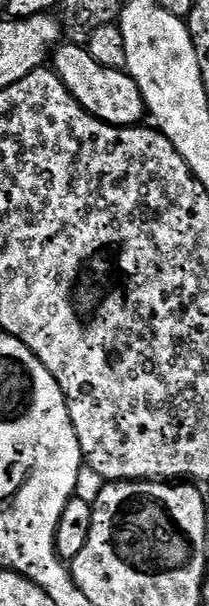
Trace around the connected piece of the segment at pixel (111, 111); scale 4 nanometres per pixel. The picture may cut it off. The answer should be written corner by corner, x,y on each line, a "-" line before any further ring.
67,41
56,47
53,70
57,77
61,77
65,89
69,89
69,93
73,93
76,101
93,117
114,127
134,127
144,122
147,106
141,97
141,89
137,89
137,81
133,81
126,70
105,69
105,65
97,65
97,61
89,57
86,46

